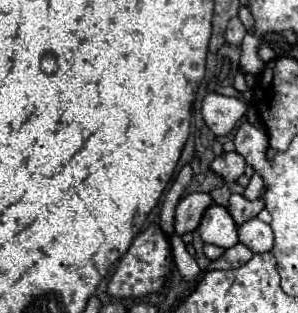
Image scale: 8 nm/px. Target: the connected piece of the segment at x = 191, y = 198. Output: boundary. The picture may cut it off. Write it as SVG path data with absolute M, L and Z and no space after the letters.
M193 192L185 196L175 210L175 232L179 236L193 232L201 222L203 210L209 208L209 204L211 204L211 198L205 192Z

